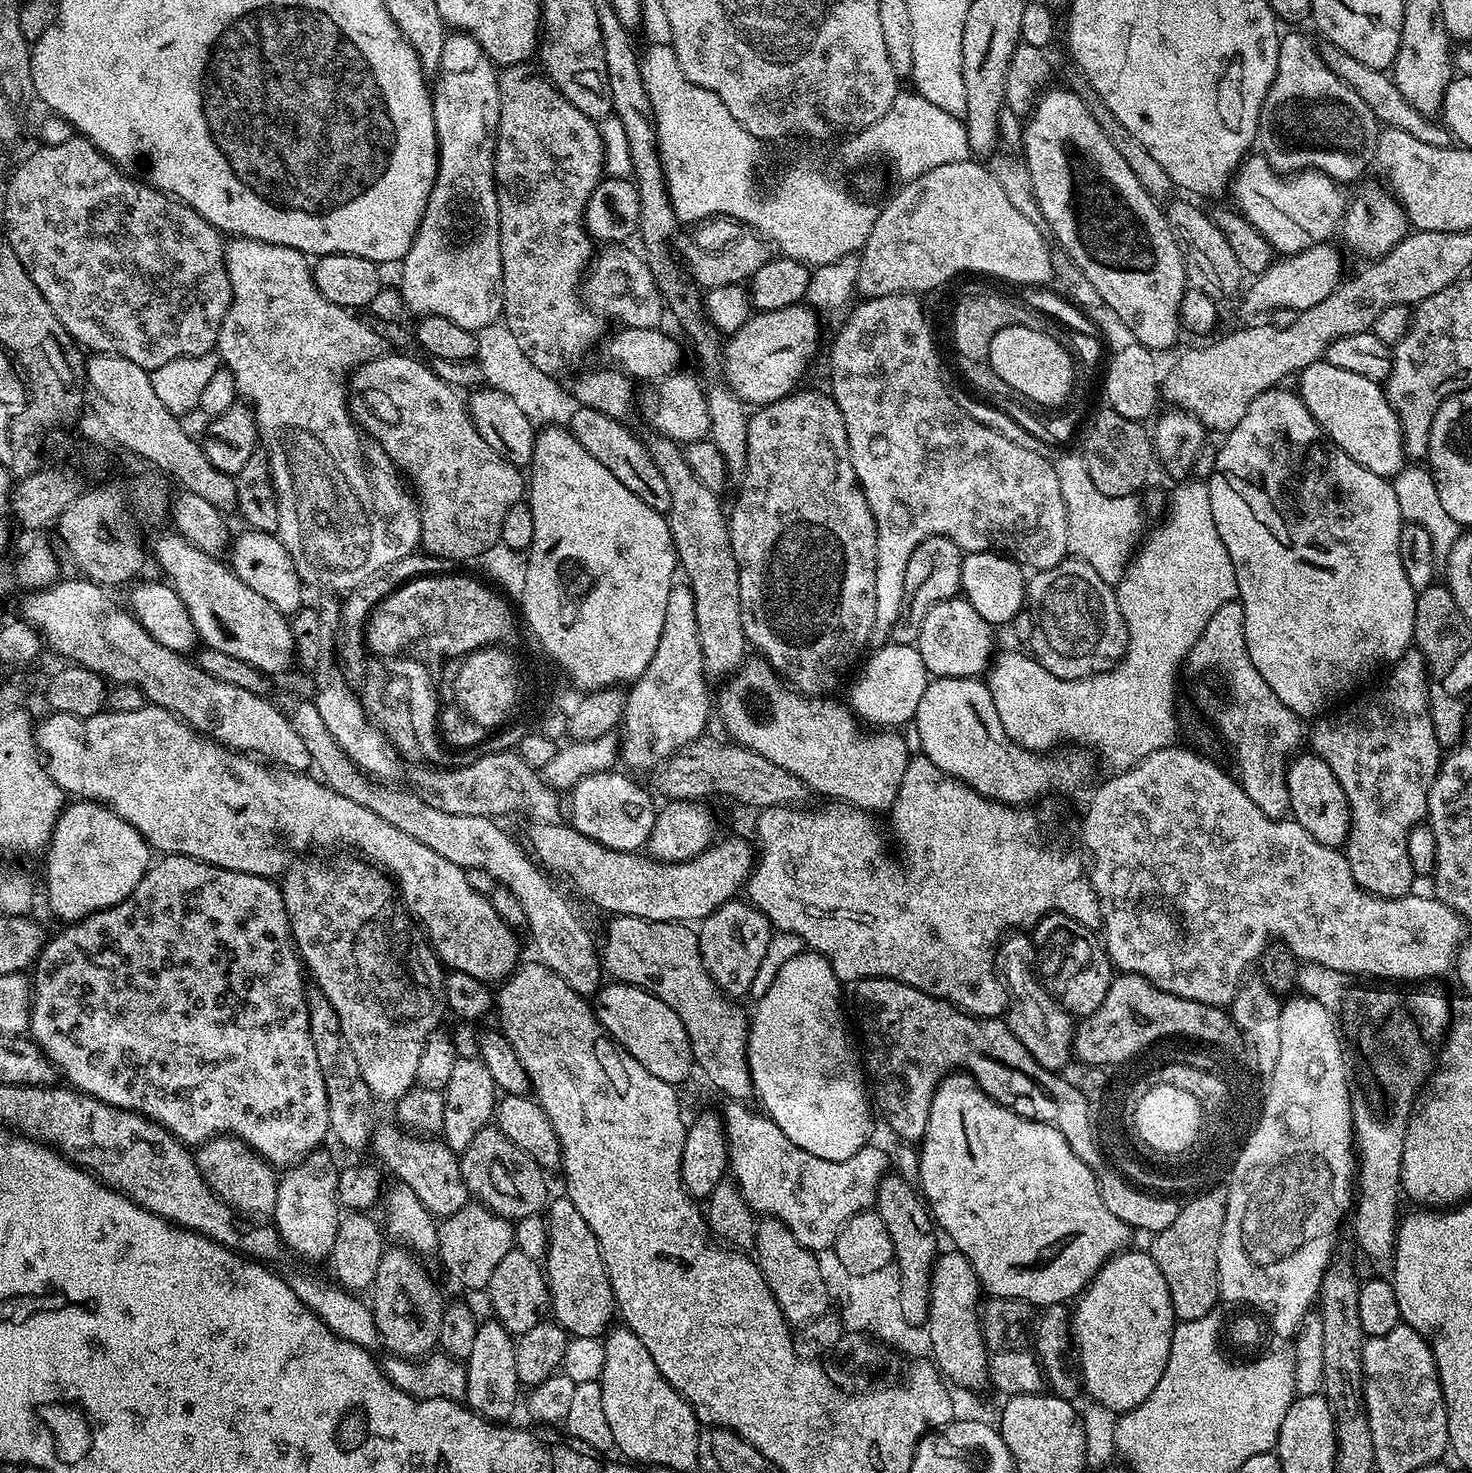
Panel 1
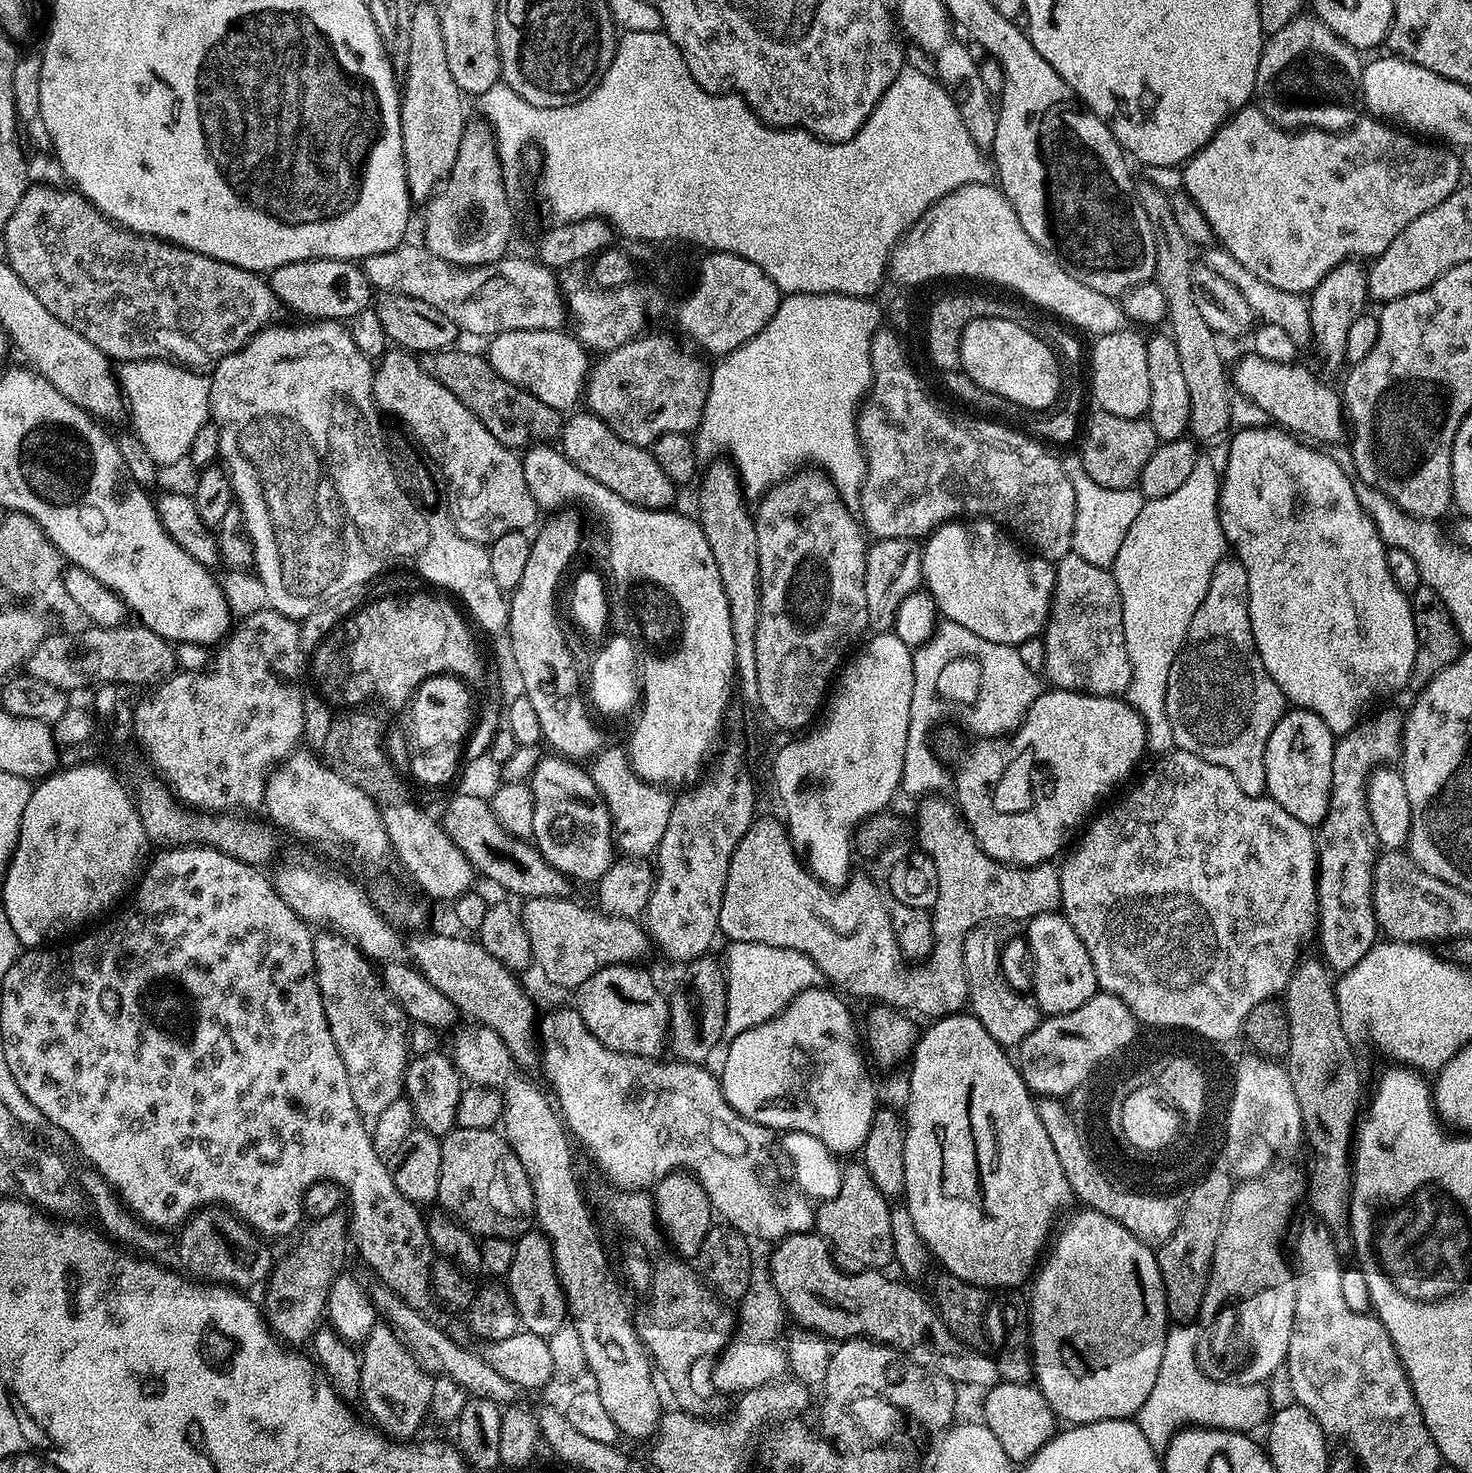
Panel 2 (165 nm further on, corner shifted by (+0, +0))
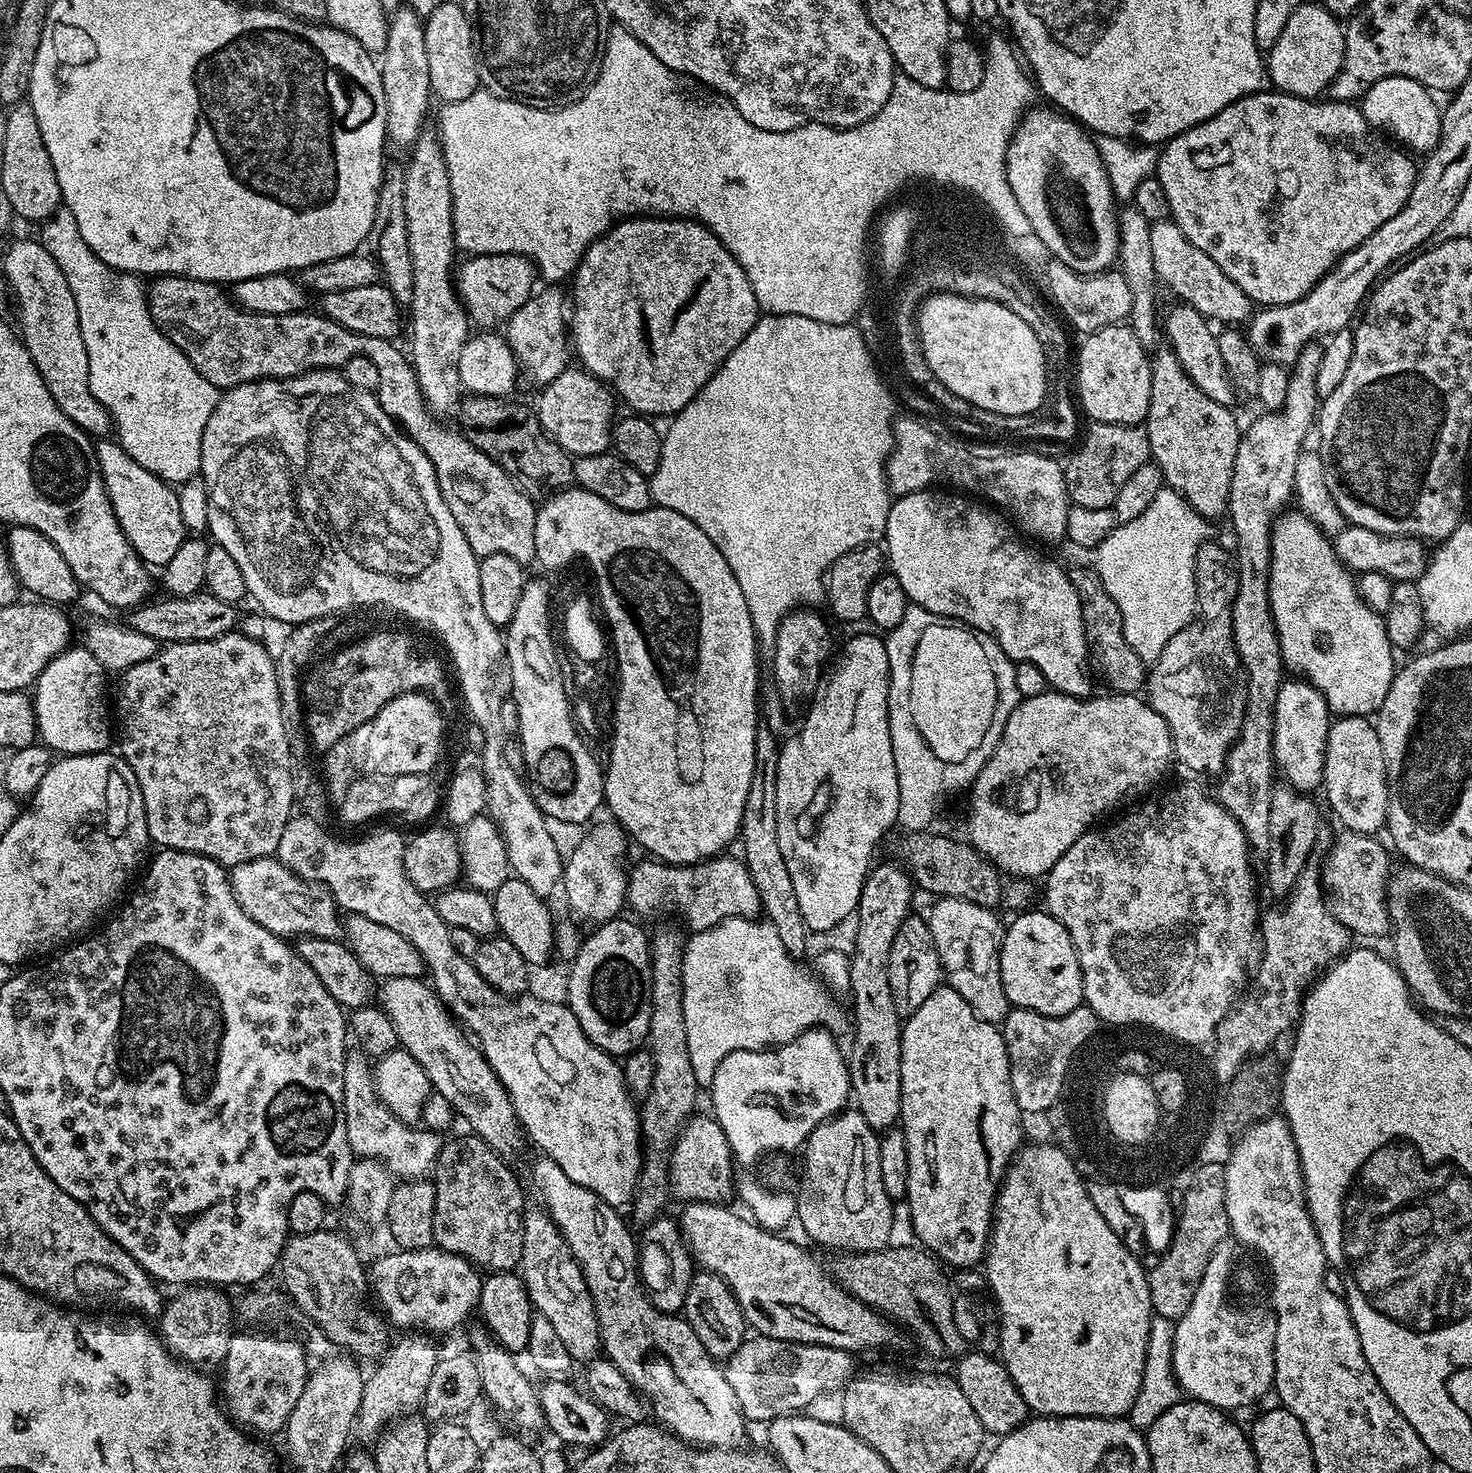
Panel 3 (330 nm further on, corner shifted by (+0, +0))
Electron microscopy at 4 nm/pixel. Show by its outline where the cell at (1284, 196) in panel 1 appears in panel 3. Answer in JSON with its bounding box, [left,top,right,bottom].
[1154,90,1417,306]

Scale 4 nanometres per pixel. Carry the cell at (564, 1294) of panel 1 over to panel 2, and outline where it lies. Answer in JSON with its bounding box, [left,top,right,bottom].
[506,1230,566,1337]

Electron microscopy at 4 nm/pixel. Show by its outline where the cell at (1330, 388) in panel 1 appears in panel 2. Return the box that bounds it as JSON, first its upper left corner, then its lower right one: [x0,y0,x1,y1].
[1230,354,1346,446]

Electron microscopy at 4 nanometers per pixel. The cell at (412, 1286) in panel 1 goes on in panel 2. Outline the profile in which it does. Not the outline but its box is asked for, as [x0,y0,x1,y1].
[358,1322,433,1442]

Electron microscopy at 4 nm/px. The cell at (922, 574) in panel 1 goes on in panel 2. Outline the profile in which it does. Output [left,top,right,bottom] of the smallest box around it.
[865,539,922,633]

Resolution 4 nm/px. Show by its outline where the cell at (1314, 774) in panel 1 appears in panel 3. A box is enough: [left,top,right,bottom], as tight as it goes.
[1272,678,1330,794]

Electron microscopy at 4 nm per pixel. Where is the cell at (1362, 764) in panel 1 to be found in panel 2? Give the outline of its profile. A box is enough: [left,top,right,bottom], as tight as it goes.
[1318,708,1404,974]

